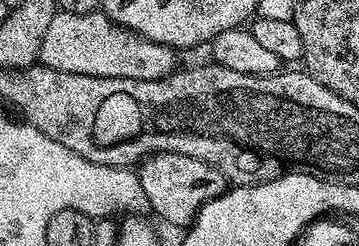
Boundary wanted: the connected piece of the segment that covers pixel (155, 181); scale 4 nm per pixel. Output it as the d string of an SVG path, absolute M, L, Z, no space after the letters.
M152 154L142 159L136 170L136 186L146 197L146 202L170 226L186 228L194 221L194 217L216 196L228 189L226 177L216 168L212 168L204 160L196 160L192 156L179 154Z

